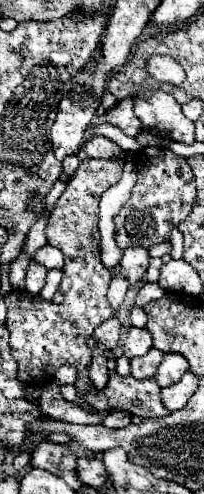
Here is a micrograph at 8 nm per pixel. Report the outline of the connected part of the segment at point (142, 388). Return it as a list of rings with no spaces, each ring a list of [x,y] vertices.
[[[115,370],[103,390],[83,392],[83,404],[99,414],[123,410],[141,418],[164,417],[168,410],[161,404],[160,388],[154,377],[139,380],[133,376],[119,376]]]

